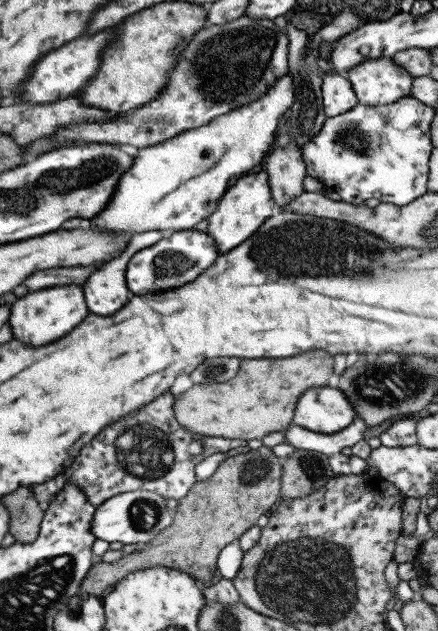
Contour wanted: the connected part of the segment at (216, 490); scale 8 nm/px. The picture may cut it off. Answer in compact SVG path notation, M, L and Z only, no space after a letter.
M265 446L250 450L247 454L227 457L209 478L197 481L179 500L173 523L153 540L146 542L143 548L123 555L116 563L95 563L84 575L80 592L99 597L107 586L114 586L129 573L154 566L178 568L190 574L199 585L212 583L218 577L216 560L221 550L257 525L259 518L269 512L280 498L282 460Z

